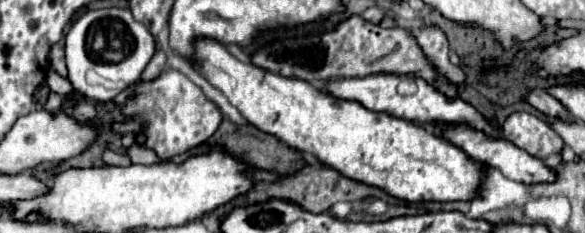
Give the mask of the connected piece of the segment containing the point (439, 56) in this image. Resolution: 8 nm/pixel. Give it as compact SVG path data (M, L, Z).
M424 25L416 35L414 35L416 43L420 45L422 53L426 55L428 63L434 67L434 71L452 81L452 83L462 83L464 81L464 71L456 65L450 63L448 59L448 39L444 35L444 31L438 25Z

